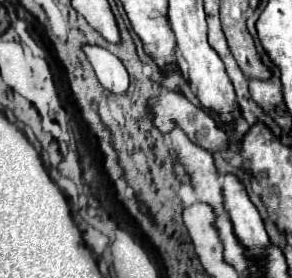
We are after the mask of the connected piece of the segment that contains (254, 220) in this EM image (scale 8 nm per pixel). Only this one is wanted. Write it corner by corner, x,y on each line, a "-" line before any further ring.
227,173
223,177
223,195
225,209
235,227
235,235
253,257
261,257
265,253
265,245
269,245
269,237
265,233
257,207
247,195
245,185
233,173

